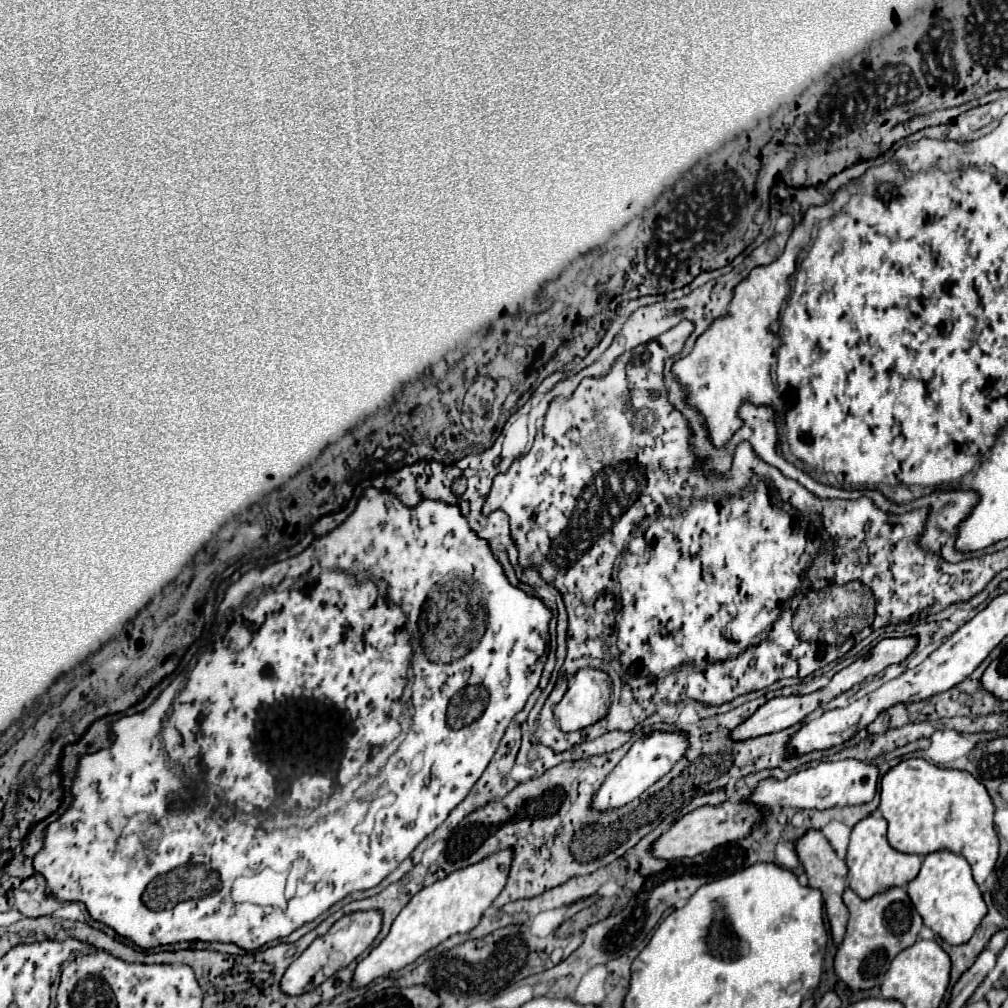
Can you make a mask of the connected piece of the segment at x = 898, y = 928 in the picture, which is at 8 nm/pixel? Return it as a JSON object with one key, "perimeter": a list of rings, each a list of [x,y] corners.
{"perimeter":[[[850,888],[844,892],[844,904],[848,906],[850,920],[842,946],[834,958],[836,976],[852,990],[870,990],[878,986],[898,952],[912,946],[918,940],[922,918],[912,906],[904,888],[890,888],[884,894],[876,894],[870,900],[860,900]]]}

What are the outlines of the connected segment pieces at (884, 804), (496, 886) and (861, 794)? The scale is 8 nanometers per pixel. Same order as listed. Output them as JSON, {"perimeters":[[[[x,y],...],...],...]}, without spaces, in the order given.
{"perimeters":[[[[910,758],[890,768],[880,784],[880,812],[888,822],[890,846],[898,852],[918,854],[918,856],[926,856],[938,850],[958,850],[958,854],[962,854],[972,866],[976,884],[982,884],[988,878],[988,874],[992,872],[998,860],[1000,844],[998,844],[998,836],[992,822],[994,810],[996,808],[990,794],[970,772],[938,768],[922,758]]],[[[500,850],[474,866],[456,870],[444,880],[422,888],[396,916],[388,936],[362,962],[358,962],[352,976],[352,988],[362,988],[380,976],[398,972],[404,966],[412,964],[416,958],[420,958],[424,952],[436,948],[446,938],[470,932],[480,922],[482,914],[490,908],[494,898],[502,892],[510,872],[510,864],[512,852]]],[[[838,760],[838,762],[822,762],[816,768],[804,768],[796,774],[790,774],[786,780],[762,780],[754,792],[748,794],[746,800],[760,804],[760,806],[770,806],[770,808],[816,808],[816,810],[826,810],[834,806],[848,806],[848,804],[864,804],[870,802],[876,796],[876,784],[878,784],[878,766],[872,762],[862,762],[862,760]]]]}

